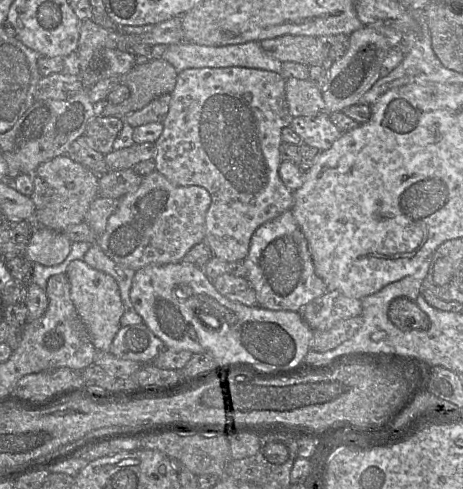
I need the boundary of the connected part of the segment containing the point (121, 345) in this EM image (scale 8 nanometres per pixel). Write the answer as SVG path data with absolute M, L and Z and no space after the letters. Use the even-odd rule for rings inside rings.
M141 323L121 327L112 341L110 352L121 359L150 364L164 349L163 341Z

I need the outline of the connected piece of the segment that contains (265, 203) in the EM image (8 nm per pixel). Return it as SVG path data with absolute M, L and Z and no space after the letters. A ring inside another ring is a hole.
M245 67L226 68L190 68L178 73L176 86L171 93L171 102L168 114L163 121L163 132L155 142L157 155L155 157L156 170L165 176L176 186L201 186L211 195L211 204L205 217L205 238L213 257L217 257L228 263L234 261L244 261L247 257L250 242L255 230L265 222L278 217L280 214L292 208L294 203L294 192L291 191L281 180L279 167L282 162L280 156L280 145L282 144L282 130L290 126L292 117L286 100L286 80L279 73L261 69Z

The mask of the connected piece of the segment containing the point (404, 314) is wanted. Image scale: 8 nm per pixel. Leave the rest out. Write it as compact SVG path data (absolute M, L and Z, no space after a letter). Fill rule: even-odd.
M398 297L390 303L388 317L402 331L426 330L429 327L426 313L407 297Z

